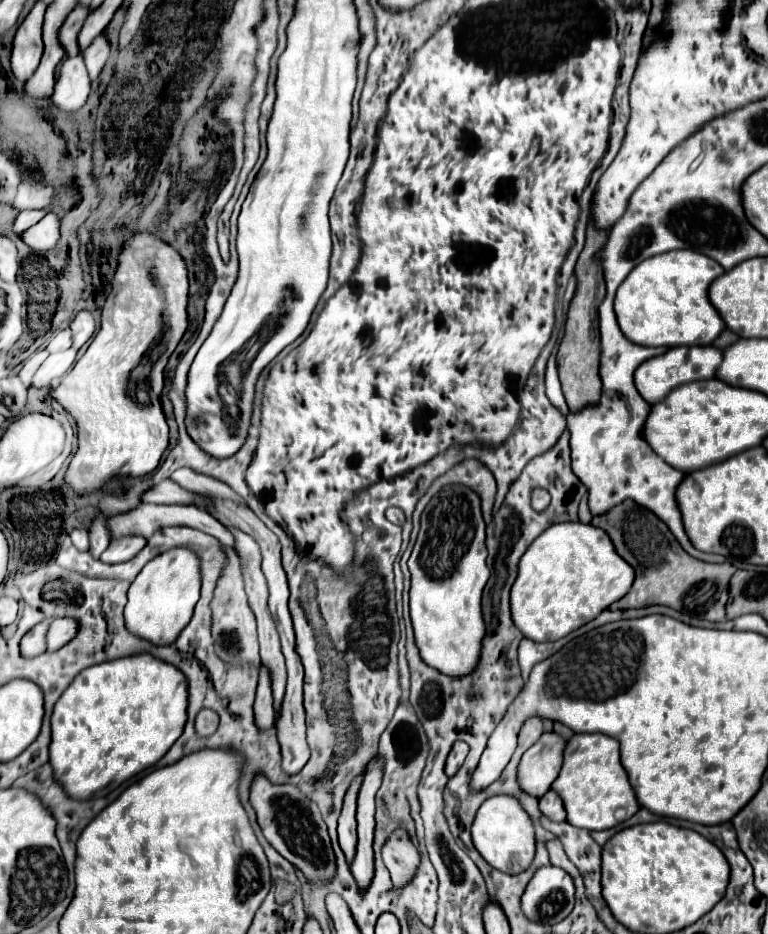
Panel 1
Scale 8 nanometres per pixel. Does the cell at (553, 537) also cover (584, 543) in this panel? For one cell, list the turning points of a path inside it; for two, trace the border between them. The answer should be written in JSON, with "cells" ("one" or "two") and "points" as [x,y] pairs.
{"cells":"one","points":[[569,538]]}

